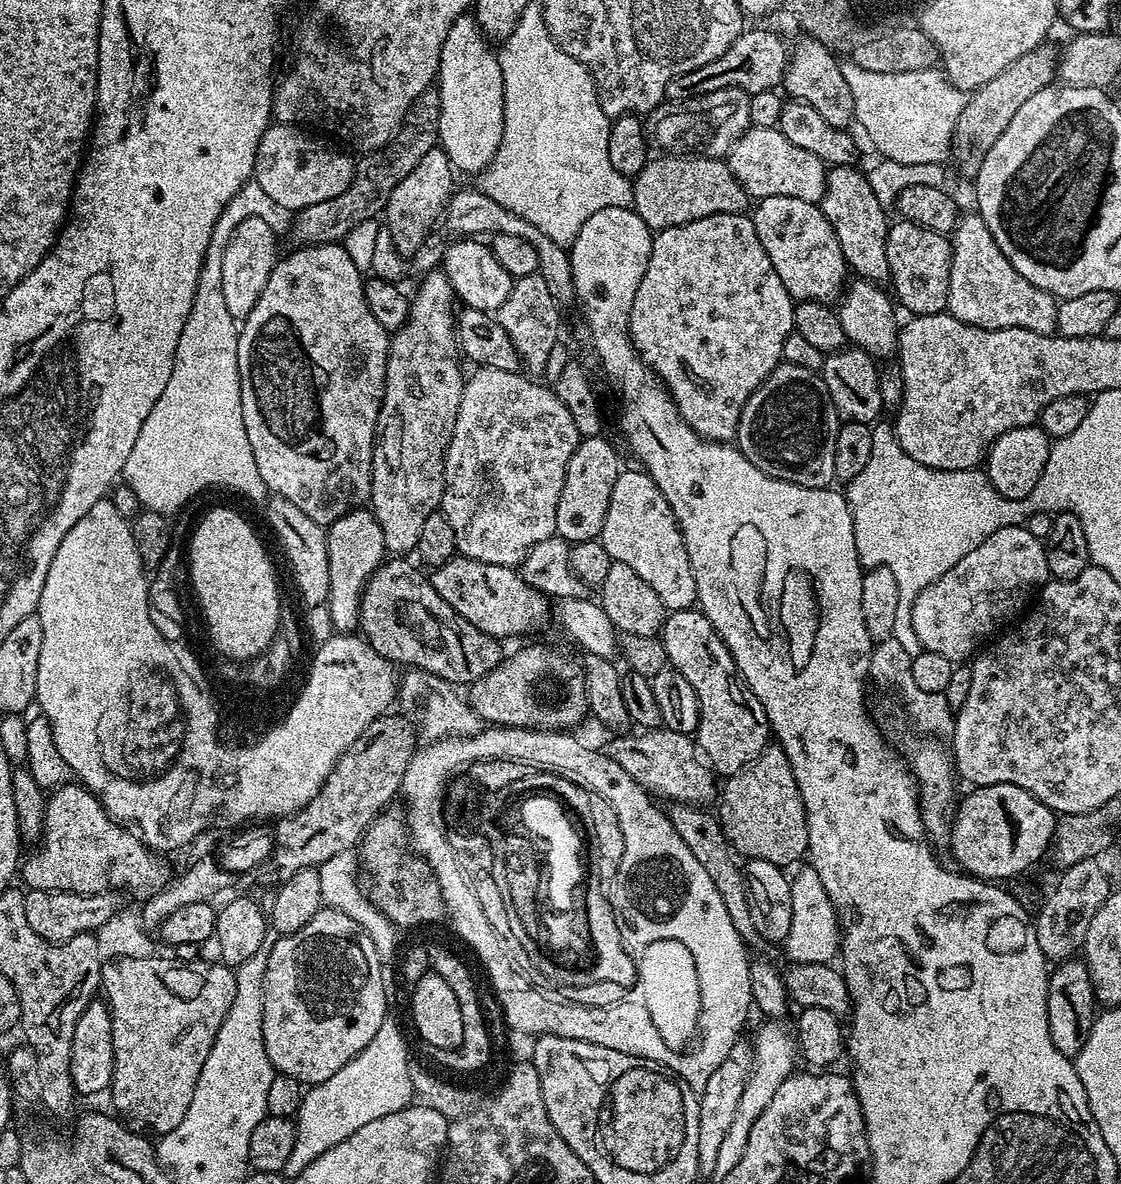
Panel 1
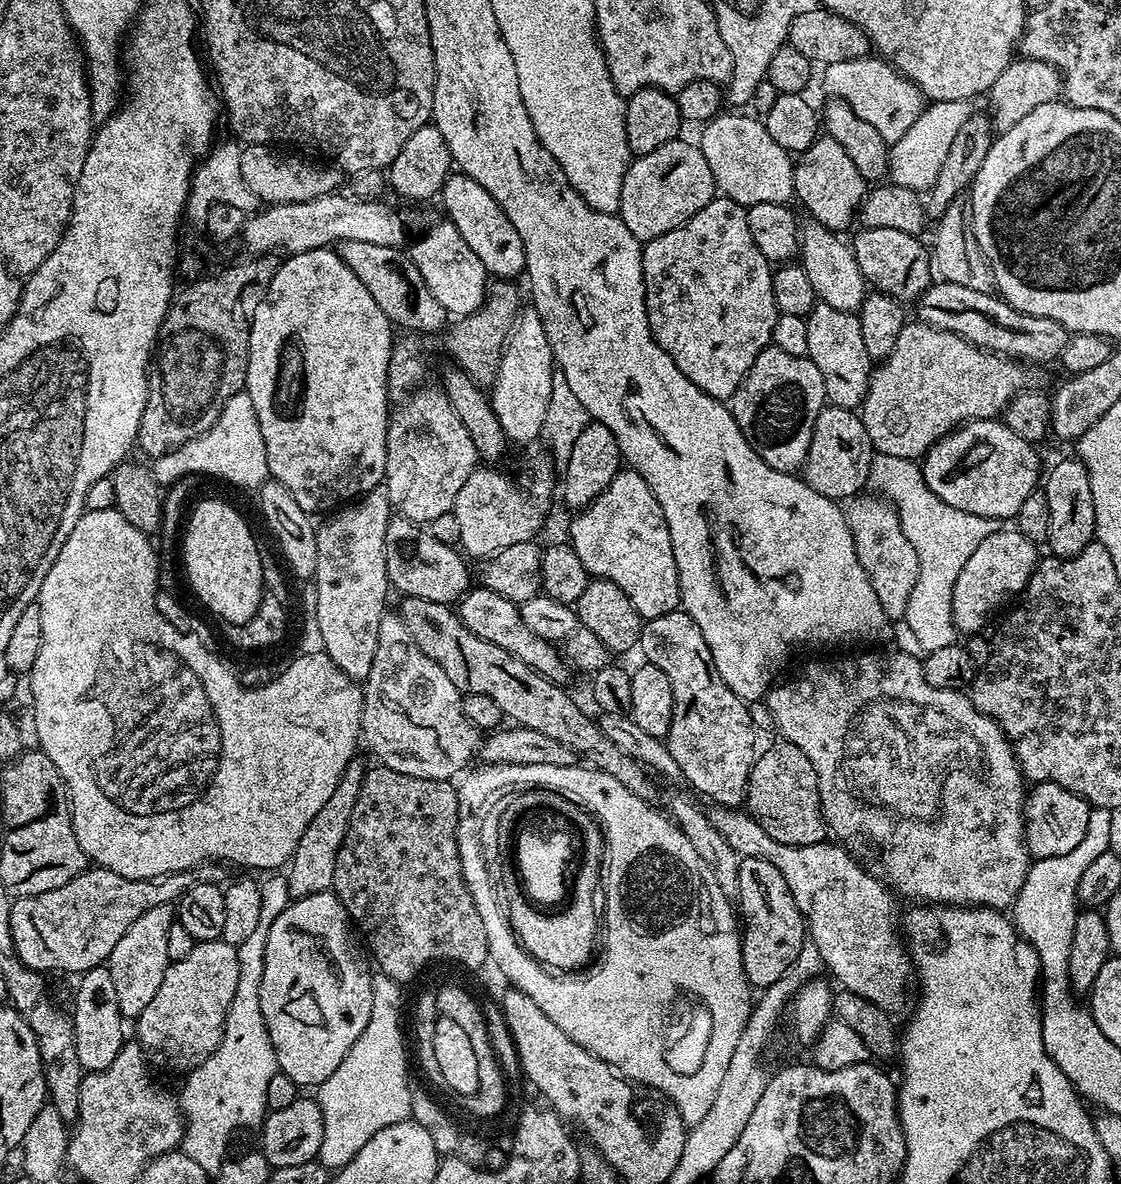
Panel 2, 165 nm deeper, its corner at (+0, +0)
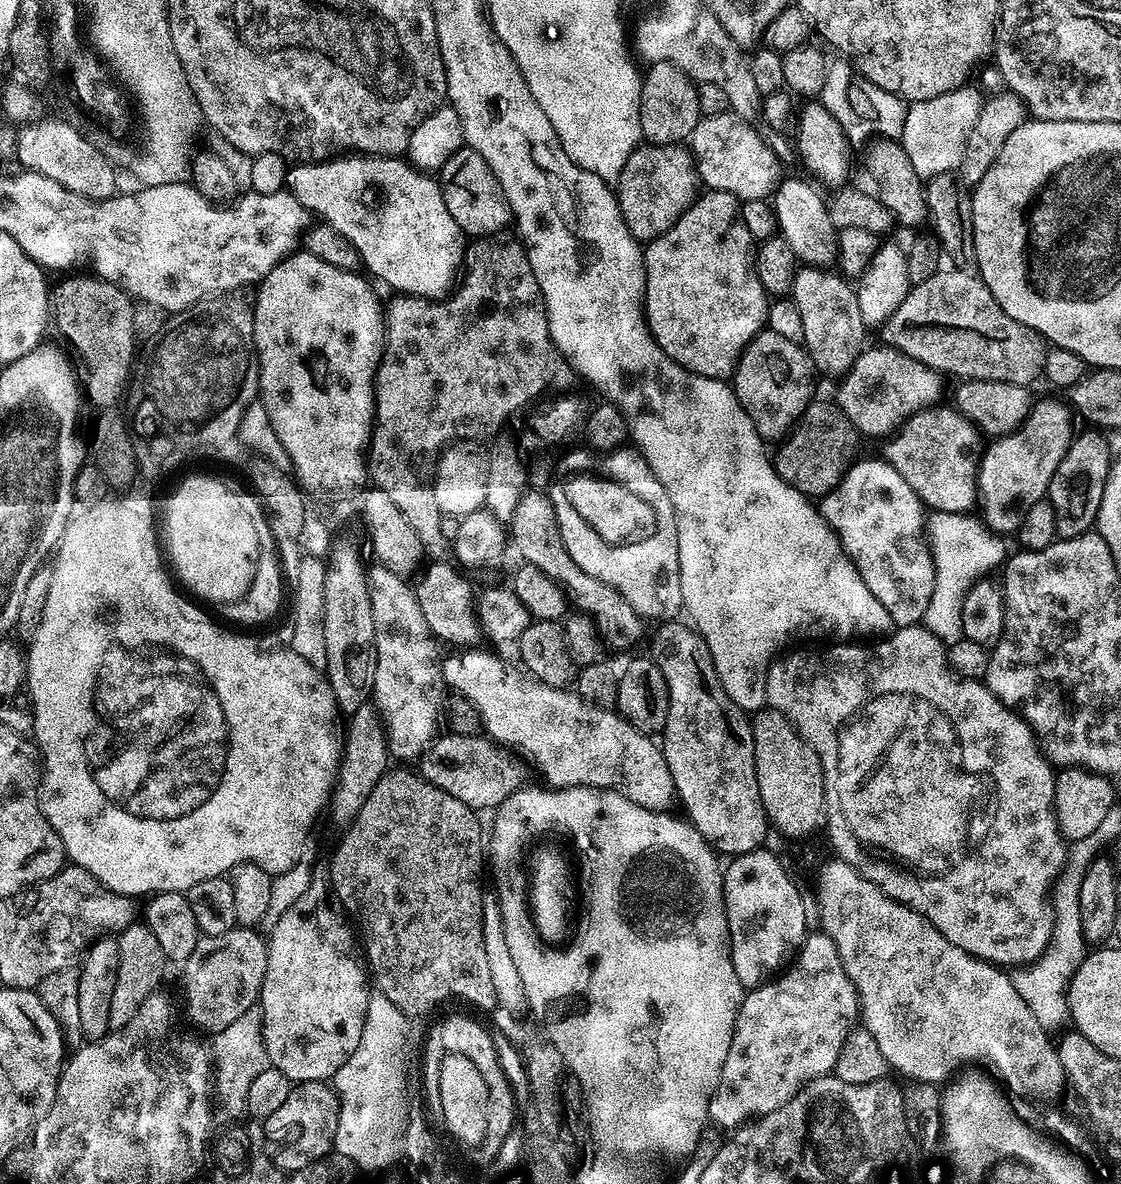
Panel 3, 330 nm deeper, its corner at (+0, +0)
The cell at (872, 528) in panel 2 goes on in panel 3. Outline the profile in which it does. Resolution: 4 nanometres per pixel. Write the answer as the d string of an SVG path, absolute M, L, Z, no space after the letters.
M883 458L857 459L818 507L840 539L870 594L886 606L896 628L920 624L934 590L934 562L926 532L926 505L910 490L910 482Z

